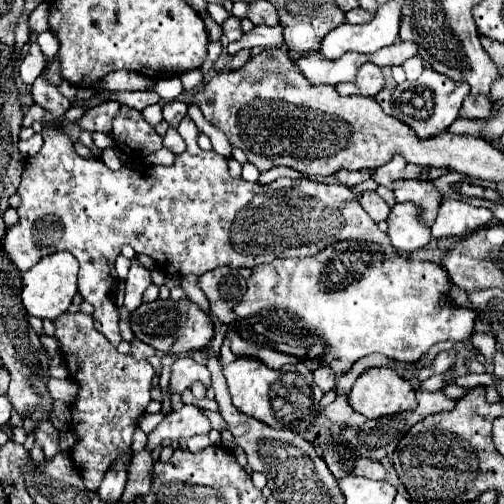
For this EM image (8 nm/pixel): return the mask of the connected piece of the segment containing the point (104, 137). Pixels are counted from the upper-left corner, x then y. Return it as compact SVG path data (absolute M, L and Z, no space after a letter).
M93 132L91 138L93 138L93 144L95 144L99 150L105 150L105 148L113 148L113 146L115 146L115 140L113 140L109 134Z

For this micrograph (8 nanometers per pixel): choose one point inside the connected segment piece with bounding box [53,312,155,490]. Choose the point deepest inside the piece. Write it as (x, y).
(114, 389)

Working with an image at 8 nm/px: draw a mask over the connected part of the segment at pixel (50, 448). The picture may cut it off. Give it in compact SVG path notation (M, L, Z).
M39 420L35 424L35 444L29 456L35 462L43 462L43 458L53 458L59 452L59 432L51 424L51 420Z

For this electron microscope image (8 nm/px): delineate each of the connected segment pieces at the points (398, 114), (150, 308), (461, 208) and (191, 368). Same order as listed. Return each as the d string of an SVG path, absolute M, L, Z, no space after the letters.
M425 70L419 76L419 80L415 80L415 82L407 80L395 88L395 92L391 94L393 118L411 126L411 130L415 130L417 138L421 138L421 140L433 138L433 136L445 132L457 120L461 104L467 96L467 90L469 90L467 84L455 84L449 78L439 76L435 70Z
M183 298L179 302L173 300L155 300L151 304L141 304L131 314L131 328L133 334L139 336L139 340L147 342L161 354L187 354L191 350L203 350L213 340L213 322L205 310L199 308L199 304Z
M443 200L439 216L431 226L433 236L467 236L477 228L487 226L493 220L493 212L483 206L473 206L463 200Z
M179 356L175 360L173 374L171 374L171 390L181 394L185 388L191 386L193 380L201 380L205 386L209 386L211 384L209 370L203 364L197 364L195 360L191 360L189 356Z

